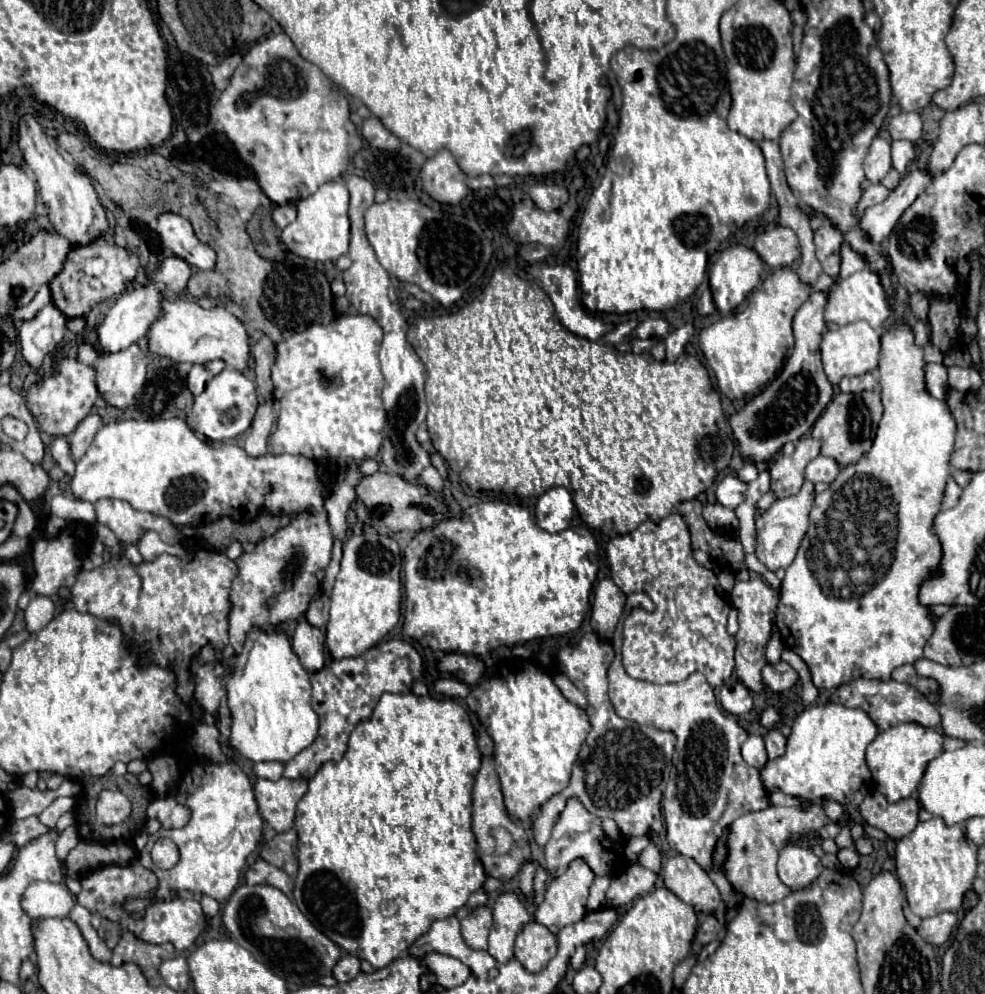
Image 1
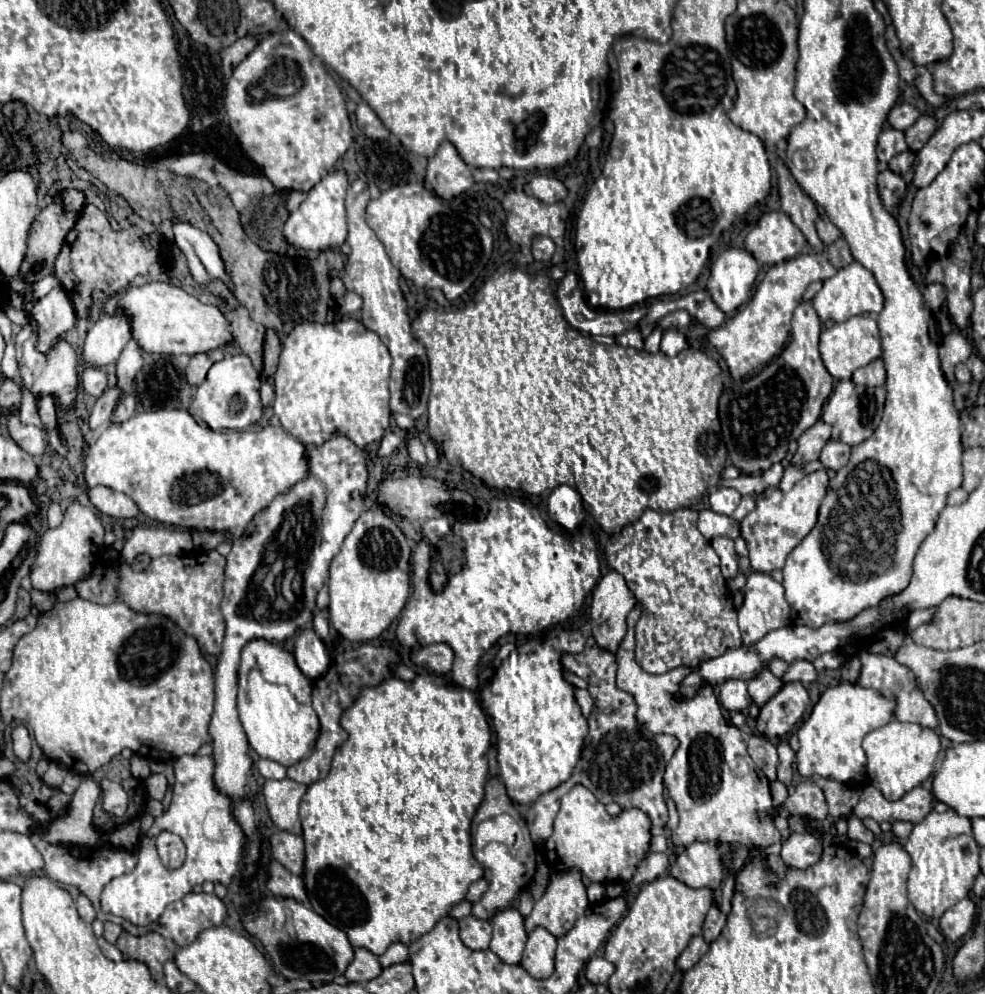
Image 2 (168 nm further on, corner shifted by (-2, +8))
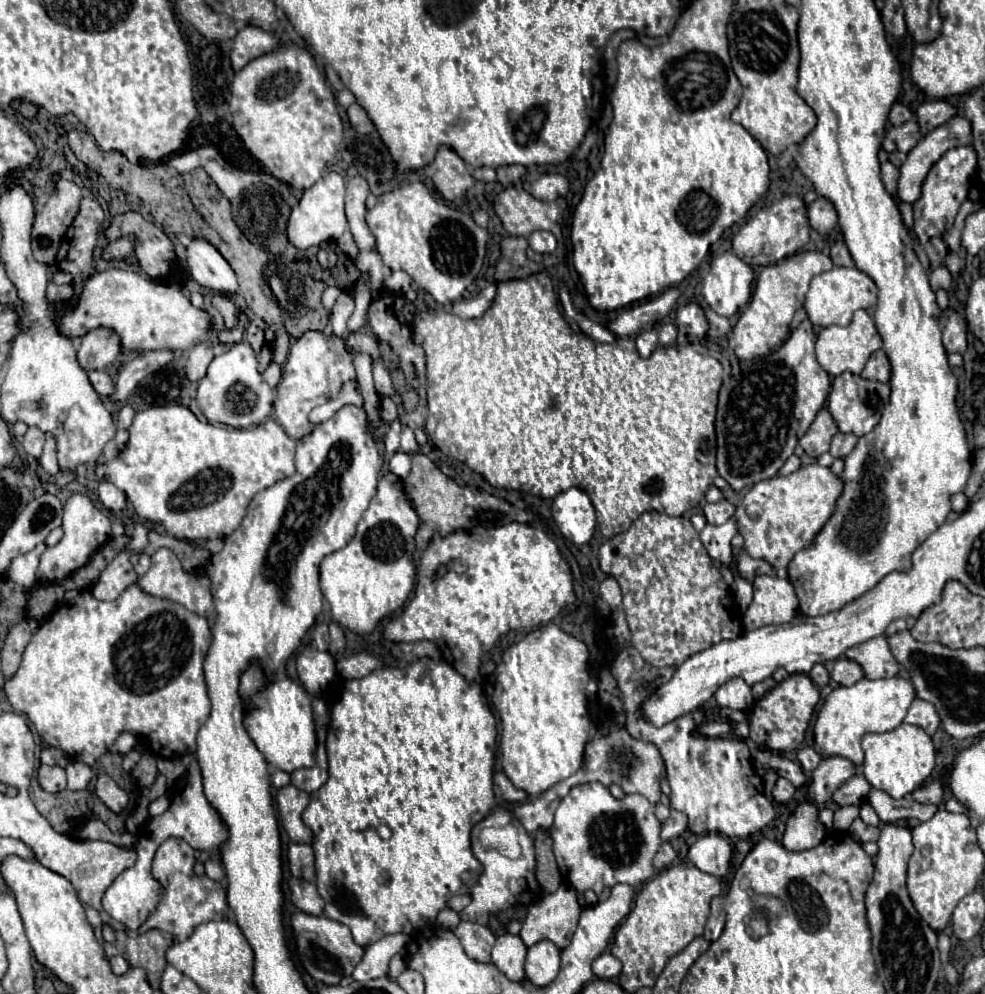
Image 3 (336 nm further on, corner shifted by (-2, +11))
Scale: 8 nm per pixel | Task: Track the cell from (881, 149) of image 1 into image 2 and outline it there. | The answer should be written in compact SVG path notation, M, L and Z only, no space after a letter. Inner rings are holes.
M886 126L882 132L880 132L880 138L878 138L878 160L880 162L890 162L892 156L904 152L908 146L904 142L904 132L900 130L894 130L892 126Z

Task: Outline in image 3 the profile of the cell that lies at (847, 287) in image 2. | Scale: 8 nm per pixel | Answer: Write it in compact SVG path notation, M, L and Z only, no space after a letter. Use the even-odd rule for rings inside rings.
M834 267L834 269L820 273L812 279L810 291L808 291L806 301L804 301L804 309L806 309L808 319L812 321L814 327L830 327L830 325L842 325L844 327L850 323L854 311L874 307L876 301L878 301L876 285L866 273L858 271L856 267L852 267L852 269Z

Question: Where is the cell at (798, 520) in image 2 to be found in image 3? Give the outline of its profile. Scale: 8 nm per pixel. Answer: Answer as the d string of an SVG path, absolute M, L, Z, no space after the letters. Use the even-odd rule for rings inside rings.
M818 463L802 465L798 471L782 477L772 477L756 483L736 507L738 533L744 537L744 549L756 557L766 559L772 567L786 567L792 557L810 547L814 537L826 525L836 509L836 501L842 495L842 481Z

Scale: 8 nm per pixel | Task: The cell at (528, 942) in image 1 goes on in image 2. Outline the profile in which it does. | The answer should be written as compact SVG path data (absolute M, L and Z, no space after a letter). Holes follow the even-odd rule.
M542 926L528 934L520 966L534 978L548 978L554 972L556 938Z

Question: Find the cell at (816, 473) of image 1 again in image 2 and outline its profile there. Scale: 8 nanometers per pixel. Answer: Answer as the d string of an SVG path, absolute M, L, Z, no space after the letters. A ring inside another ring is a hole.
M830 440L822 452L820 452L820 462L826 470L834 470L838 472L850 458L850 446L844 442L834 442Z

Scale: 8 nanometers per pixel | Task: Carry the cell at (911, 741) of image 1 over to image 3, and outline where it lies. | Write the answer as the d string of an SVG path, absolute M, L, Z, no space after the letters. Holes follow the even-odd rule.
M902 723L886 733L868 733L862 739L864 749L864 777L874 789L882 789L894 799L902 799L918 789L932 773L936 753L932 739L920 727Z

